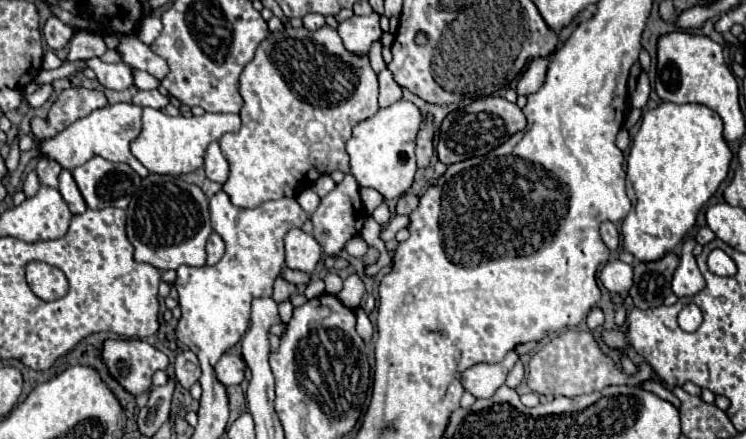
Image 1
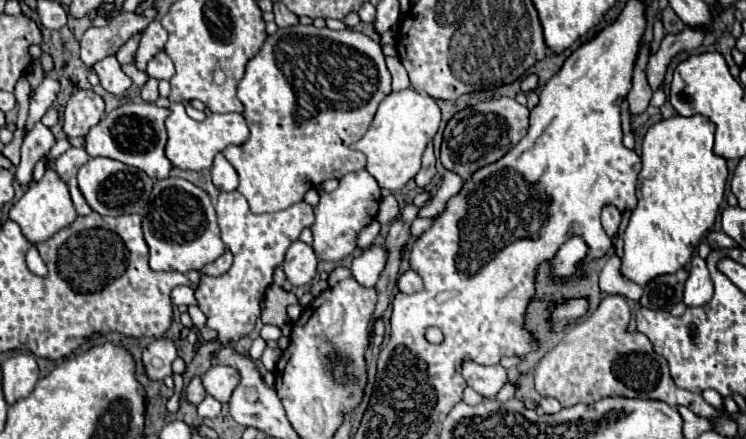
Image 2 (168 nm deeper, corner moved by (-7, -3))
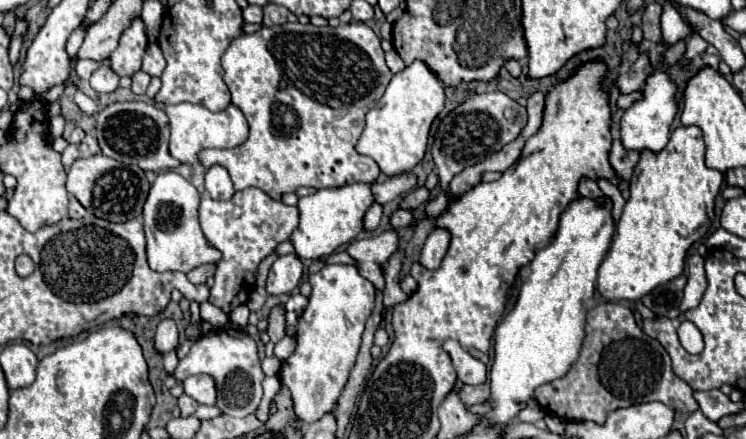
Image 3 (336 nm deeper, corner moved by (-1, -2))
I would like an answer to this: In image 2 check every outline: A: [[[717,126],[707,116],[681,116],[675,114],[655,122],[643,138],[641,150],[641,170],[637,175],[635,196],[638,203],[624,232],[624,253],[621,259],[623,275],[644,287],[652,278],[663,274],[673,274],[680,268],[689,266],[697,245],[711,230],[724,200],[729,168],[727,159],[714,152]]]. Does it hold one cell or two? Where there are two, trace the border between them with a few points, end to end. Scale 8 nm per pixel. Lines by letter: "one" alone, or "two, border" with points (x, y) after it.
A: one

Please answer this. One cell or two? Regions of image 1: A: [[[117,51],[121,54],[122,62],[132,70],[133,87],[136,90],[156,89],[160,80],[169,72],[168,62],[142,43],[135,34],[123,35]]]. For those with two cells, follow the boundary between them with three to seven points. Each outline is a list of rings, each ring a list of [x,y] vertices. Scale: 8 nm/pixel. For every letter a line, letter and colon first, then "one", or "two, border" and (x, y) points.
A: two, border (131, 68), (148, 72), (159, 80)

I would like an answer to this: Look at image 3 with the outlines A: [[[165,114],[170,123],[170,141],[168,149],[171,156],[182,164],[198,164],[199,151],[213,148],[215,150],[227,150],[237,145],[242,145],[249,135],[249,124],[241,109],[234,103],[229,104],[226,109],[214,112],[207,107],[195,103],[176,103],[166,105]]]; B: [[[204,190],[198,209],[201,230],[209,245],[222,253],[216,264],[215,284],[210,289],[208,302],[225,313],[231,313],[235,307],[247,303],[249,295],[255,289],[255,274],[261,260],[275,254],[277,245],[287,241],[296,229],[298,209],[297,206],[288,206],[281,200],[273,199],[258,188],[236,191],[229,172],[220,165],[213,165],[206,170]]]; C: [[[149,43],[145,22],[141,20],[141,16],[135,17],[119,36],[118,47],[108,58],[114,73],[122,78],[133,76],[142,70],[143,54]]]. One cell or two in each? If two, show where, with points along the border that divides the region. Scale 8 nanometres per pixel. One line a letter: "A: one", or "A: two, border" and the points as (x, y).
A: one
B: two, border (236, 191), (226, 200), (214, 199), (205, 193)
C: one

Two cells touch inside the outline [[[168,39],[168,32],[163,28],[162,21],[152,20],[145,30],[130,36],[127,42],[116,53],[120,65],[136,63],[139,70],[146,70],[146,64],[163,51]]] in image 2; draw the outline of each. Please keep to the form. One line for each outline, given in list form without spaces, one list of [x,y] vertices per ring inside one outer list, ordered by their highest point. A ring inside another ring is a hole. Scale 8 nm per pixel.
[[[152,20],[142,30],[142,38],[136,55],[136,66],[139,70],[146,70],[146,64],[157,54],[163,51],[168,39],[168,32],[163,28],[162,21]]]
[[[138,31],[137,34],[130,36],[127,42],[119,48],[116,57],[120,65],[136,63],[137,49],[139,48],[141,38],[142,31]]]

